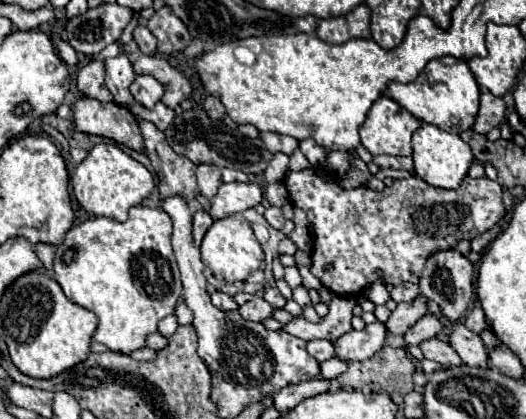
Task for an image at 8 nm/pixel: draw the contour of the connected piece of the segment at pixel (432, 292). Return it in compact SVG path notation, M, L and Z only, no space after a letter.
M444 249L444 251L436 251L426 259L422 277L420 277L420 293L430 299L436 301L442 307L442 313L450 319L450 321L458 321L460 317L464 317L468 305L472 303L472 279L474 279L474 267L472 263L458 253L458 249Z

